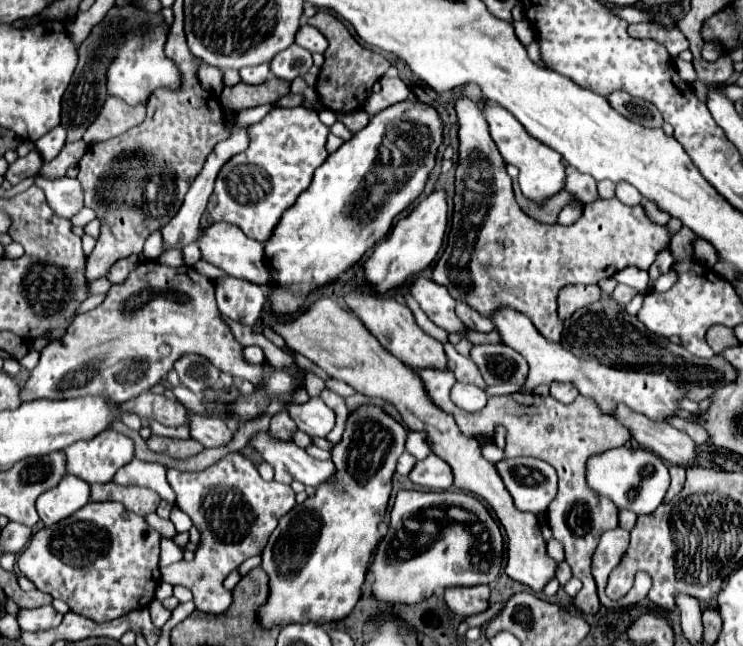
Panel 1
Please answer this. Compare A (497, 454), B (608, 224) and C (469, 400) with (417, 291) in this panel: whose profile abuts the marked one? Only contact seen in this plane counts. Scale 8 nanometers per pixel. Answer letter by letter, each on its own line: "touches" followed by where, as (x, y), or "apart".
A: apart
B: touches (442, 286)
C: apart

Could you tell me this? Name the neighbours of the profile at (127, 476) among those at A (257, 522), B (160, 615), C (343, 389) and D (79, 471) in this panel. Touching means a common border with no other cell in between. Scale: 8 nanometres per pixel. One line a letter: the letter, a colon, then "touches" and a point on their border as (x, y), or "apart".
A: touches (175, 496)
B: apart
C: apart
D: touches (120, 467)

